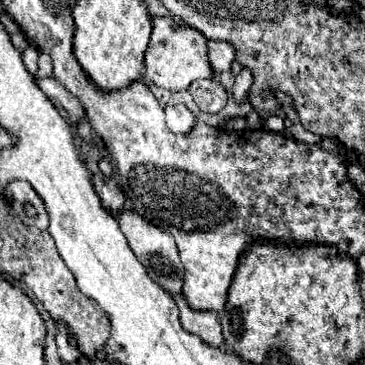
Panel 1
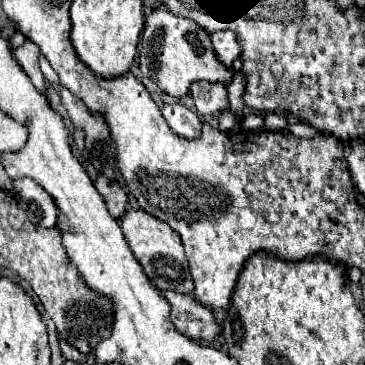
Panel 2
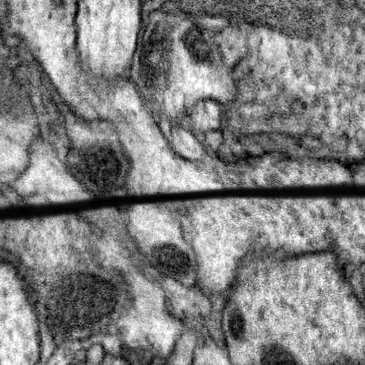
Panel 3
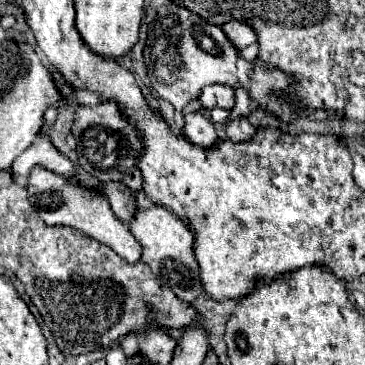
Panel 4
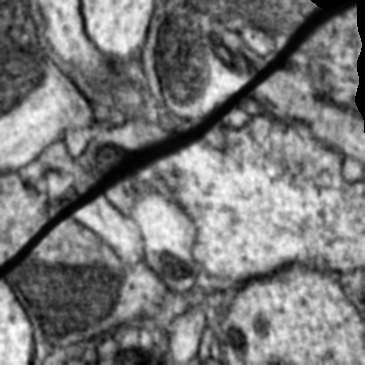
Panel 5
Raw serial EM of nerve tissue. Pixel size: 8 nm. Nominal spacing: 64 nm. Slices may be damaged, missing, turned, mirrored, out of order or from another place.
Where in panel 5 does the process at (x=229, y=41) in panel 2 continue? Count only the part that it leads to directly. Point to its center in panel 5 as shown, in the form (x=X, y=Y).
(x=257, y=41)

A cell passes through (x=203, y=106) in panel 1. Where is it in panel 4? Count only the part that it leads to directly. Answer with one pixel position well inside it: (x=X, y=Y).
(x=214, y=96)

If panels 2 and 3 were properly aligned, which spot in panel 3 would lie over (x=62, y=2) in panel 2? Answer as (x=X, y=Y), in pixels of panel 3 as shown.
(x=66, y=17)

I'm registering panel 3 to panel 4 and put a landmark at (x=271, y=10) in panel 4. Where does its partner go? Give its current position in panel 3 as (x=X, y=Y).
(x=274, y=16)

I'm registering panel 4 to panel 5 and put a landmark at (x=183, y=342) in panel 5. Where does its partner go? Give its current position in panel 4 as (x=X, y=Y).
(x=190, y=348)

